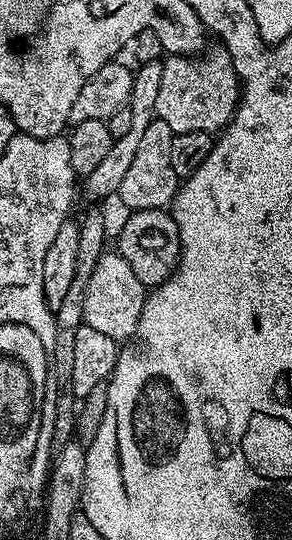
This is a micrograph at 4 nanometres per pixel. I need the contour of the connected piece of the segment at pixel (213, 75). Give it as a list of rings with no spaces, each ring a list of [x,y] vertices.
[[[208,48],[200,57],[168,56],[163,61],[160,88],[157,96],[155,116],[169,127],[171,133],[189,134],[190,131],[214,134],[226,128],[231,121],[241,98],[241,82],[236,75],[232,60],[226,49]]]

